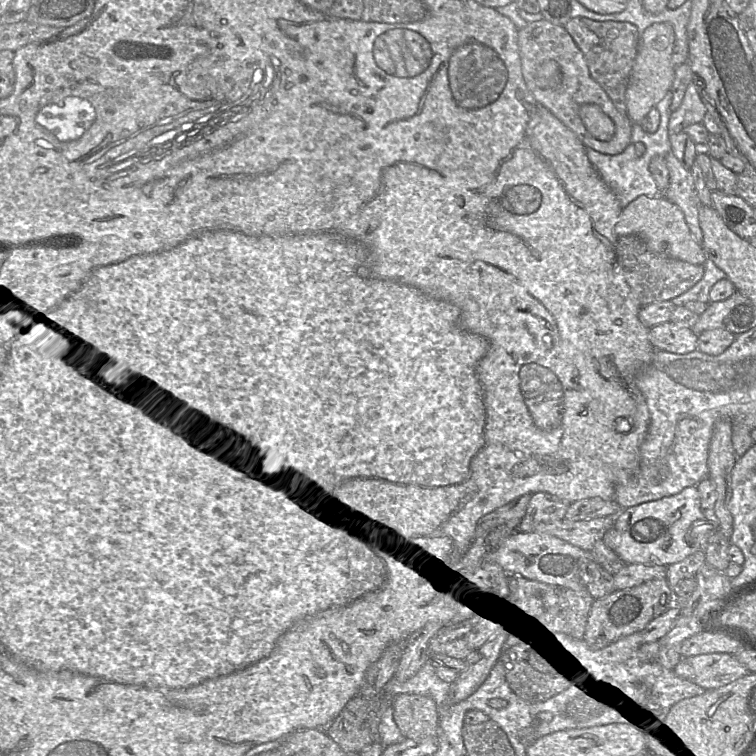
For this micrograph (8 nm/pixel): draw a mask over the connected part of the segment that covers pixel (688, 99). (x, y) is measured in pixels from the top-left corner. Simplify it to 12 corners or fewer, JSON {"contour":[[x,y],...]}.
{"contour":[[691,82],[670,115],[669,135],[701,123],[707,109]]}

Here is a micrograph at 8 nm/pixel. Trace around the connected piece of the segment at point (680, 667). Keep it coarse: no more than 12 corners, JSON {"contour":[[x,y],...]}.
{"contour":[[729,653],[683,657],[673,671],[705,690],[750,673]]}

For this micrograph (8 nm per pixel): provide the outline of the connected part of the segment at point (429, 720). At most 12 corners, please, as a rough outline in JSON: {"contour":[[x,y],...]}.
{"contour":[[428,696],[392,699],[404,738],[438,736],[439,715]]}

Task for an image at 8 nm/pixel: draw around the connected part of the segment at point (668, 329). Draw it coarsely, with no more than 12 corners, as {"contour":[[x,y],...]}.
{"contour":[[665,322],[649,328],[655,349],[697,350],[691,328]]}

